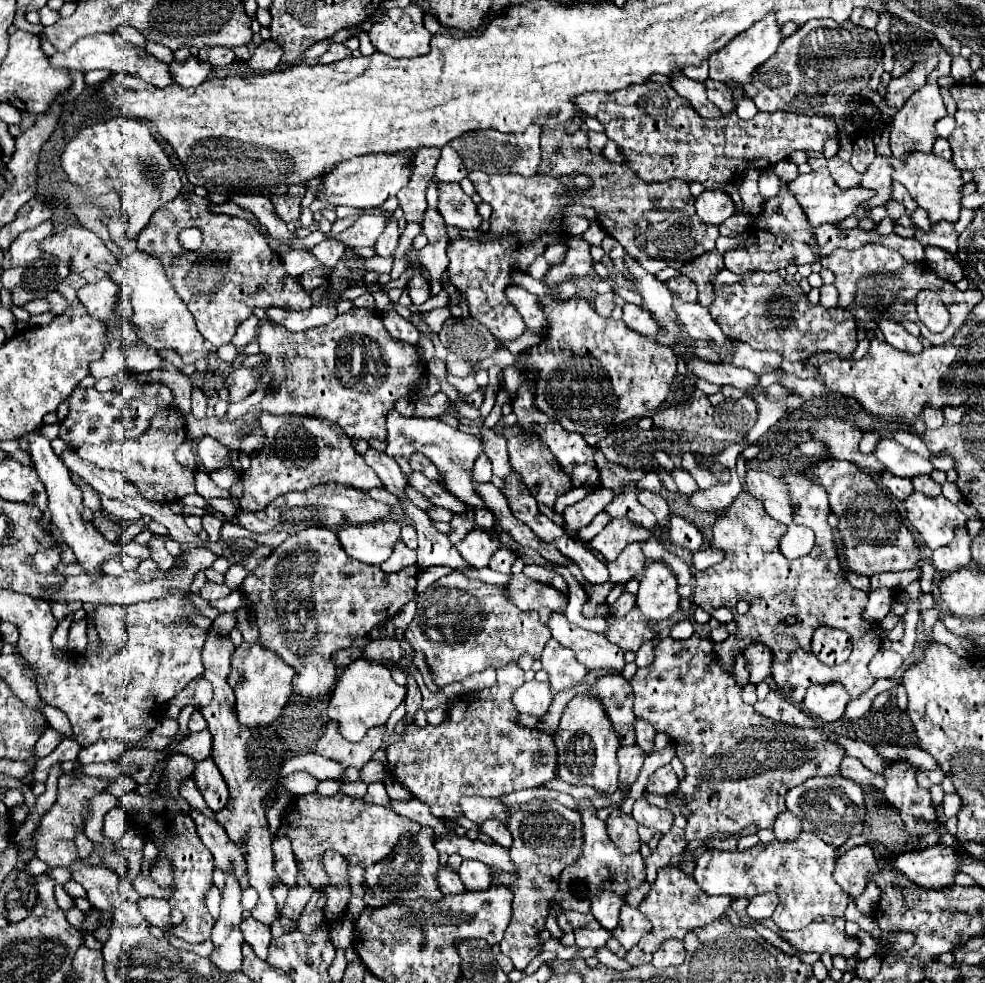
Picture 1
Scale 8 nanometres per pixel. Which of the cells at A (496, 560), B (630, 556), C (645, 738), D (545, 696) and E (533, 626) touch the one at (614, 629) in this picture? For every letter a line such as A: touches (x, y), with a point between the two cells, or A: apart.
A: apart
B: apart
C: apart
D: apart
E: apart

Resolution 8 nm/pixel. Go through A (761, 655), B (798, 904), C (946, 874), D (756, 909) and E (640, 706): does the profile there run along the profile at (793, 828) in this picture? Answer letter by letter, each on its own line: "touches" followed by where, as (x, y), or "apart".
A: apart
B: touches (789, 839)
C: apart
D: apart
E: touches (776, 816)

